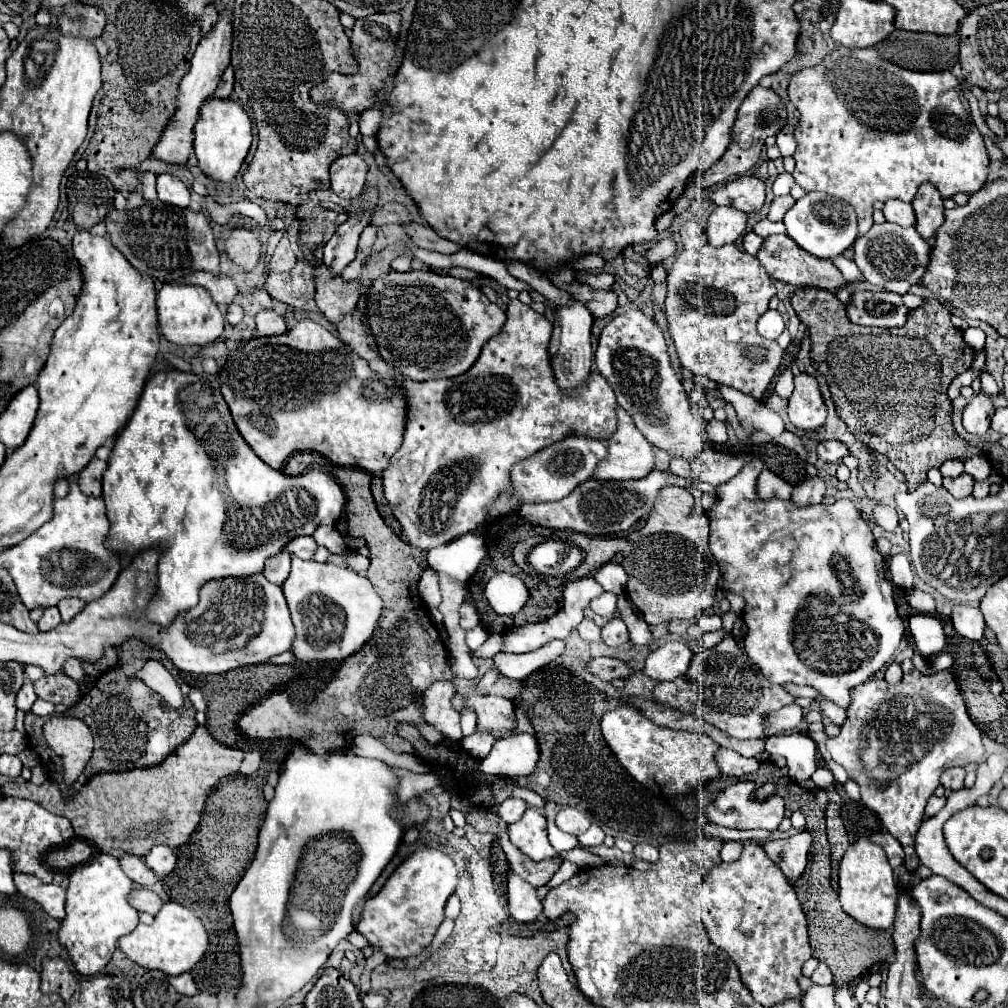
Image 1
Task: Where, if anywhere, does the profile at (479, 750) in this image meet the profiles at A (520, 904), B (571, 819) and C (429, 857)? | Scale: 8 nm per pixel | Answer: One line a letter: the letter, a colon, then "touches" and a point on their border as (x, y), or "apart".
A: apart
B: apart
C: apart

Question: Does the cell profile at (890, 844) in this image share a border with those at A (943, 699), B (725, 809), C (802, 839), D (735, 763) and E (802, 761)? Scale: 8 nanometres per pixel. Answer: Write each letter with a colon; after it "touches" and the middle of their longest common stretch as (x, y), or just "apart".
A: touches (900, 844)
B: apart
C: apart
D: apart
E: apart

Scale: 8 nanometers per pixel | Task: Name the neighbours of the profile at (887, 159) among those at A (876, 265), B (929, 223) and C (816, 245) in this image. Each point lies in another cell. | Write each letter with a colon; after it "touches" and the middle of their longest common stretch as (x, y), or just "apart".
A: touches (867, 230)
B: touches (932, 184)
C: touches (842, 200)

